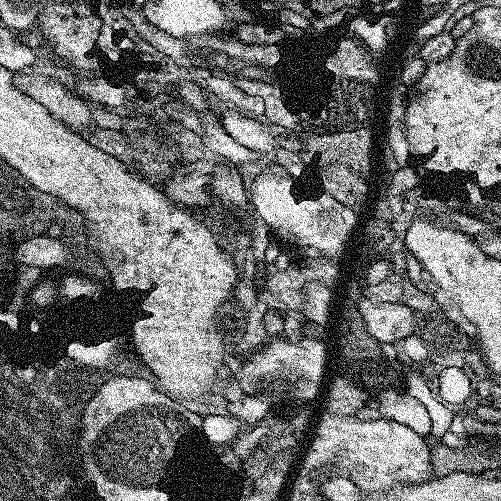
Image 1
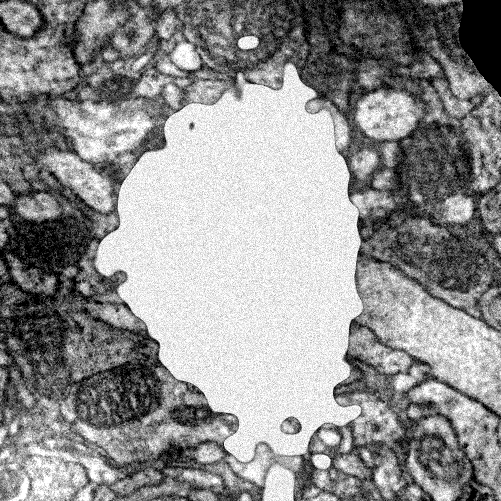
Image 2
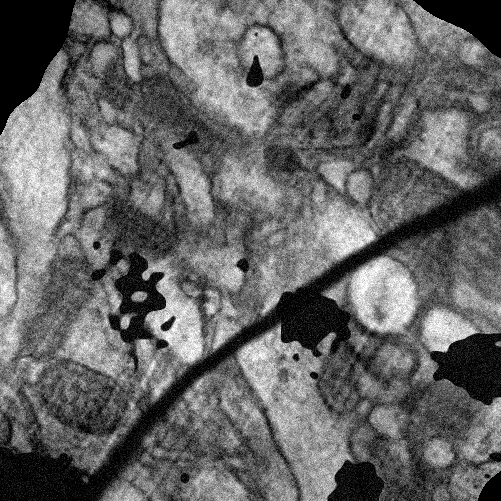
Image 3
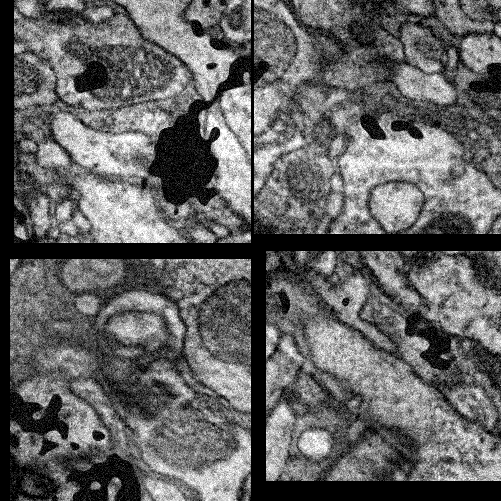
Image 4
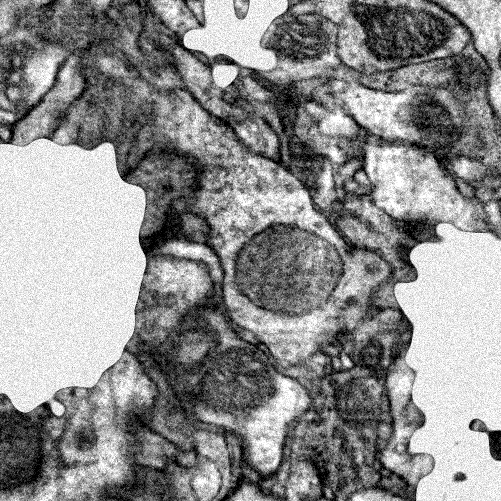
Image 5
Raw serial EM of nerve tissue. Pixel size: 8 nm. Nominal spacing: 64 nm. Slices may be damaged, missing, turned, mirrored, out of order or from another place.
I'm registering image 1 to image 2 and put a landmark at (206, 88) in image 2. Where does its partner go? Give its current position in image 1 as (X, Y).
(200, 395)

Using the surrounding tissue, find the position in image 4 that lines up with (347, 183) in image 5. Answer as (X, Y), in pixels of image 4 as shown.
(65, 221)

